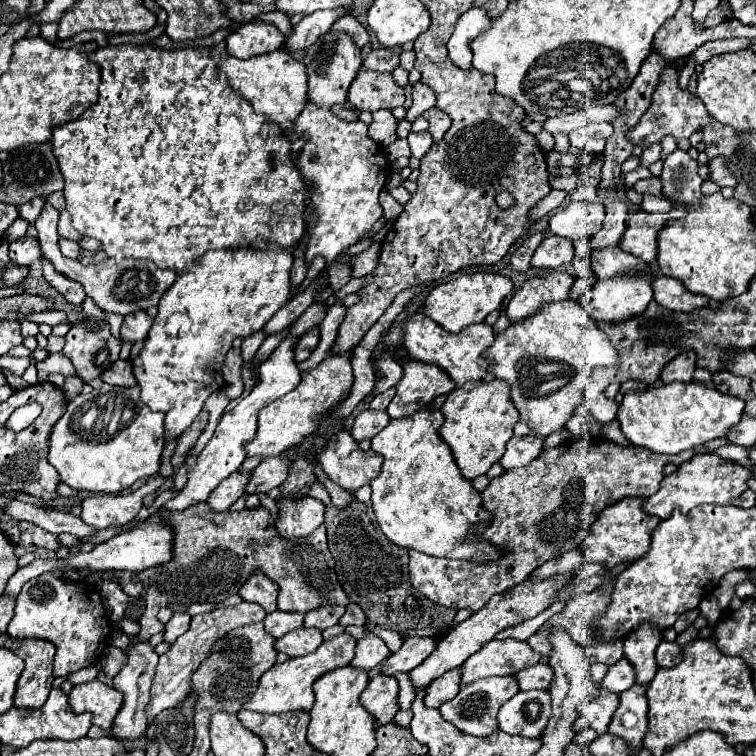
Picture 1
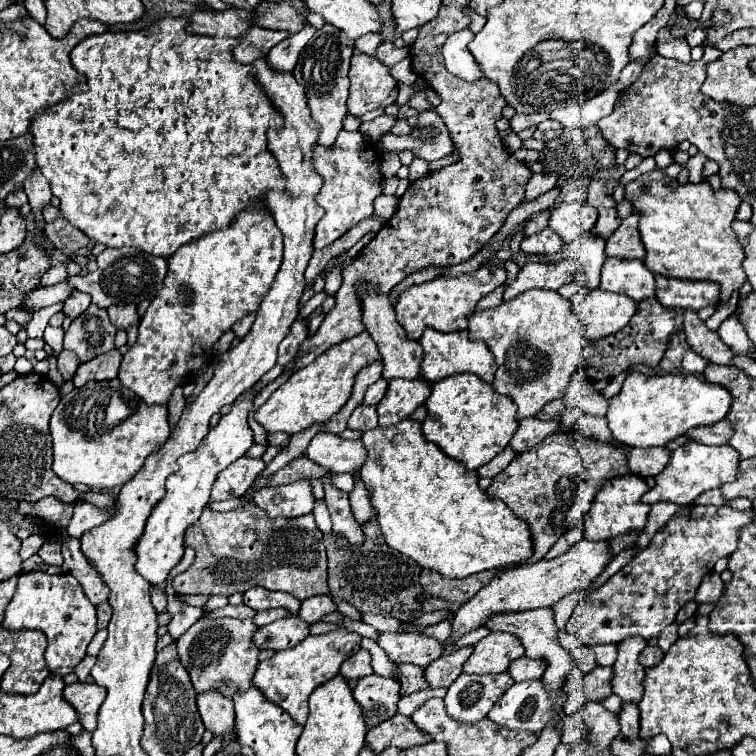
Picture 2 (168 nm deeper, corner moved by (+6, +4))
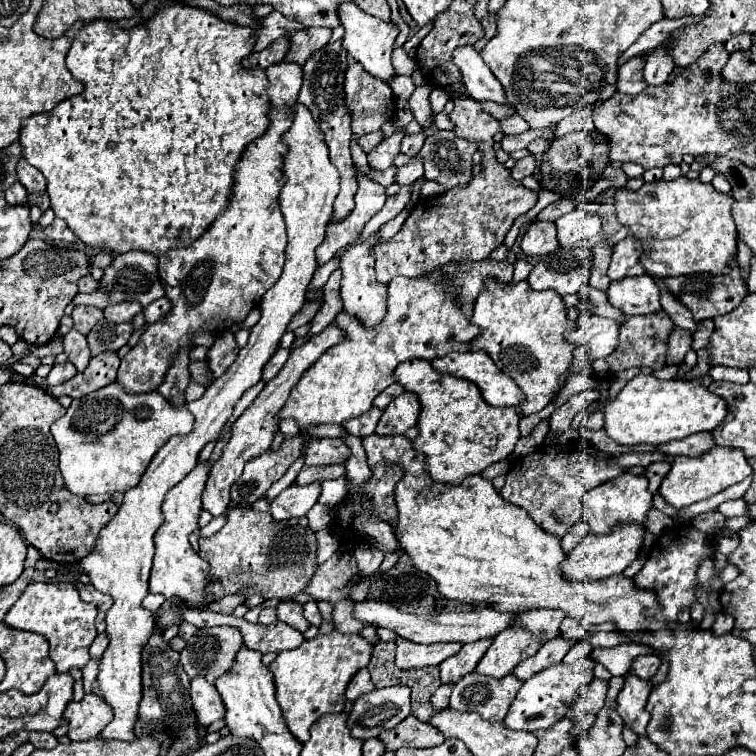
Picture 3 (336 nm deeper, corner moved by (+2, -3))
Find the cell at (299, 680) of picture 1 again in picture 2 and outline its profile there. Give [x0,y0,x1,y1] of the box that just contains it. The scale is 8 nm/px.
[251,627,361,725]

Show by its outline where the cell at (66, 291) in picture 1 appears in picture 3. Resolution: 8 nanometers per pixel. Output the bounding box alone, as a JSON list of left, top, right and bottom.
[71,306,103,336]

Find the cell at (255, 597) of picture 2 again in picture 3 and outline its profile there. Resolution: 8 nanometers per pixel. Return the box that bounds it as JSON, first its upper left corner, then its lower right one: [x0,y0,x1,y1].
[277,602,311,632]

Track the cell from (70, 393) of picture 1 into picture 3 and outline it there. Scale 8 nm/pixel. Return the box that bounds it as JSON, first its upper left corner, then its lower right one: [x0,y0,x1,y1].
[47,362,77,386]

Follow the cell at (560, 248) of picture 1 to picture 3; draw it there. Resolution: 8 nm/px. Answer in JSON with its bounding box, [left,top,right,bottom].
[521,220,557,256]

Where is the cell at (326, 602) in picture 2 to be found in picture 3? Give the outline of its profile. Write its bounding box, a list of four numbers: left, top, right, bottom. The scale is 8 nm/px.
[303,600,321,626]

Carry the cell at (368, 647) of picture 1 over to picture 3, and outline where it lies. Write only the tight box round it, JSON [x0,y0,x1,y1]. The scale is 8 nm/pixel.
[345,668,375,700]

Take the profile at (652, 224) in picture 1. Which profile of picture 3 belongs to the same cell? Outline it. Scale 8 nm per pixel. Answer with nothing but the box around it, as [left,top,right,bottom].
[607,236,645,282]

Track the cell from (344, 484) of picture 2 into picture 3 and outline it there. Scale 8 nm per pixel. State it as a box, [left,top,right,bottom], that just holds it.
[319,478,347,508]

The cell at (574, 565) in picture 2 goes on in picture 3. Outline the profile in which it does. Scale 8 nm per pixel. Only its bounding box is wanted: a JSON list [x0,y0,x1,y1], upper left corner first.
[563,522,645,582]

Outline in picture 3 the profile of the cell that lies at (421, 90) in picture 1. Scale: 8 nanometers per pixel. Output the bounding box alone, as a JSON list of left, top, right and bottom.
[357,132,383,154]

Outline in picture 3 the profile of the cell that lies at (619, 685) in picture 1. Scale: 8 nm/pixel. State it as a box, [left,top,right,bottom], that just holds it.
[569,678,609,740]

